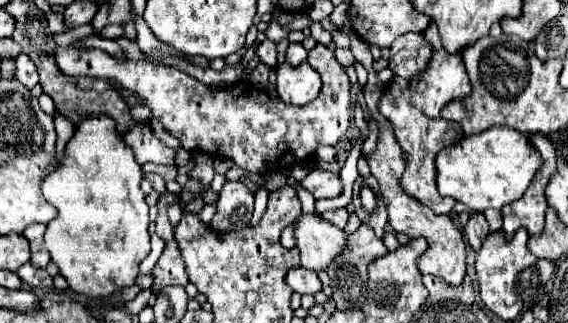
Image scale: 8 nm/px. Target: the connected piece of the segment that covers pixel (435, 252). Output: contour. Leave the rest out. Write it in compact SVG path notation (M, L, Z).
M378 123L378 143L376 143L376 151L366 155L368 165L372 175L378 179L380 185L380 195L382 201L388 207L388 221L392 225L394 231L398 233L406 233L412 239L416 237L424 237L428 241L428 249L426 253L422 253L418 257L418 269L422 273L432 273L436 277L442 277L446 283L450 285L460 285L460 281L466 275L466 247L464 247L464 239L462 233L454 227L450 217L432 213L428 207L424 207L420 201L416 201L414 197L410 197L402 187L400 187L400 175L404 173L404 159L400 155L400 145L394 139L394 131L392 131L392 123Z

